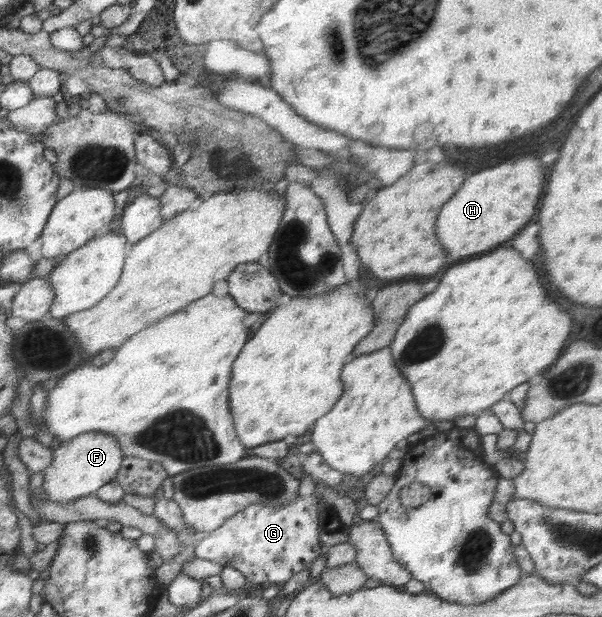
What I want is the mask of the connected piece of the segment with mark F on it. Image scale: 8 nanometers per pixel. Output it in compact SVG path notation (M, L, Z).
M106 432L82 434L72 441L63 442L54 451L54 460L44 472L45 483L40 488L47 491L49 500L56 500L63 504L72 503L98 493L106 484L116 480L126 457L125 449L115 435Z

